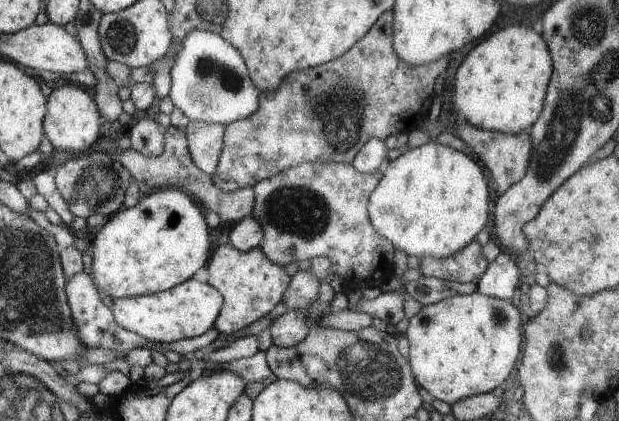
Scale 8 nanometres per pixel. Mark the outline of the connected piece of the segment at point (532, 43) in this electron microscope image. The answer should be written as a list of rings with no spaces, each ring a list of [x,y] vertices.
[[[509,25],[479,41],[463,59],[455,73],[455,111],[460,119],[481,129],[516,134],[529,130],[543,111],[544,99],[553,71],[552,57],[544,36],[527,25]]]

